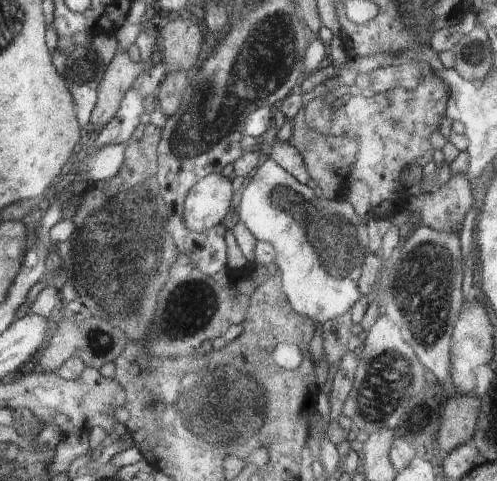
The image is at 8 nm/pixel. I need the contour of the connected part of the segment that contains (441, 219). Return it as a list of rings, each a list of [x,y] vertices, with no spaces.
[[[464,172],[454,174],[436,193],[431,193],[430,196],[424,193],[416,195],[416,198],[412,198],[410,210],[418,214],[422,225],[433,227],[434,229],[446,229],[450,233],[456,233],[460,236],[463,219],[474,202],[471,194],[471,189],[474,185]]]

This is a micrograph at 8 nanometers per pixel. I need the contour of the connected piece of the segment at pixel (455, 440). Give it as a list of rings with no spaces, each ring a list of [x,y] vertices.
[[[466,394],[460,398],[450,398],[442,412],[442,426],[438,432],[438,444],[442,455],[448,454],[473,438],[477,431],[477,421],[481,415],[480,398]]]

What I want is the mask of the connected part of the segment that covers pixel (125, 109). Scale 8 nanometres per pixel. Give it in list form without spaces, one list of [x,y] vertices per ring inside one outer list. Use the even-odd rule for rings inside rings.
[[[132,86],[122,100],[116,116],[103,127],[100,135],[96,138],[92,151],[96,151],[105,145],[128,143],[128,140],[134,137],[135,129],[140,124],[140,117],[145,112],[144,100],[144,96],[139,94]]]

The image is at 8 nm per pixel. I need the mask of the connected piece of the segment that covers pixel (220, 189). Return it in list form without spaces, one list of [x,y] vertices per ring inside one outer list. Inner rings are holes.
[[[210,174],[202,178],[194,192],[188,194],[183,218],[188,229],[203,232],[232,218],[236,194],[232,194],[233,182],[220,174]]]

